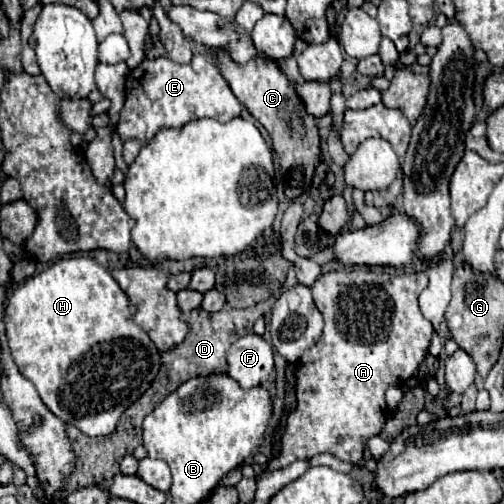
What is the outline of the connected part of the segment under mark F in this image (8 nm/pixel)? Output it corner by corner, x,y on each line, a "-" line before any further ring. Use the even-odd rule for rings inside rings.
247,333
227,349
229,375
245,389
261,385
273,371
273,347
263,335

